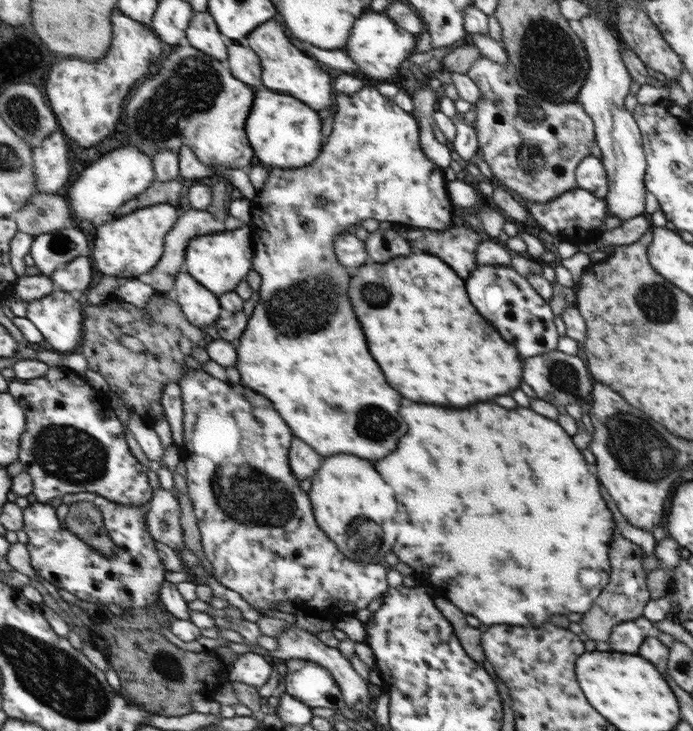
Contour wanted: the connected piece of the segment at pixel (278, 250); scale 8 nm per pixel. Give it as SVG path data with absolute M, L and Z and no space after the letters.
M367 86L350 95L337 94L335 106L337 106L337 110L333 114L331 136L325 140L325 152L321 152L321 156L317 156L317 160L313 160L313 164L307 164L305 168L289 168L289 170L271 168L263 192L257 192L257 197L253 200L250 227L254 232L255 254L253 254L252 270L257 271L260 286L257 291L257 306L249 318L246 330L236 342L239 356L235 367L240 373L242 385L255 390L261 396L265 396L273 404L273 410L281 416L281 420L285 420L285 424L289 424L289 428L293 428L293 436L299 440L305 440L305 444L309 444L319 456L353 454L353 456L361 456L367 460L379 460L379 458L387 456L391 450L395 450L399 436L403 436L407 430L403 420L399 418L399 414L395 414L401 398L395 390L391 390L385 384L377 364L373 362L373 358L369 356L369 352L365 348L363 334L359 330L357 320L353 318L353 312L349 308L347 294L345 294L349 274L353 270L351 268L347 270L345 266L341 266L336 253L333 252L333 239L337 238L339 232L347 230L351 224L357 224L359 220L365 220L365 218L373 218L379 222L399 222L399 224L407 224L407 226L415 226L415 228L445 230L451 226L451 204L449 204L449 197L445 192L445 182L443 182L441 170L424 155L420 146L420 136L417 136L418 124L415 124L415 120L409 114L405 114L401 108L397 108L395 103L389 102L387 98L379 96L375 88L368 88Z

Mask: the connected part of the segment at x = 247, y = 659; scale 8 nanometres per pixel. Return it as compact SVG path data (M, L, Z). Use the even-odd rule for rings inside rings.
M255 648L239 655L239 659L227 670L228 680L232 684L243 682L257 688L263 686L273 673L272 666L266 661L264 653Z

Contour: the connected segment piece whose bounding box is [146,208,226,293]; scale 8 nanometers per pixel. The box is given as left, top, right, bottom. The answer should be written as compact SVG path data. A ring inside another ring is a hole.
M190 208L185 211L169 232L165 252L157 266L147 274L146 281L157 292L175 291L177 276L186 264L185 254L191 238L226 230L224 221L217 220L211 212Z

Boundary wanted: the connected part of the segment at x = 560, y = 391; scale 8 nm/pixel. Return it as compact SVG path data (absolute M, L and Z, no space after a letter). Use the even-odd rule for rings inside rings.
M553 350L525 359L523 368L525 368L523 382L533 388L537 398L545 396L541 400L545 400L553 406L565 406L571 402L577 402L581 406L581 404L587 404L591 400L591 380L589 380L589 374L585 370L583 360L577 358L577 355L571 356L560 350Z

